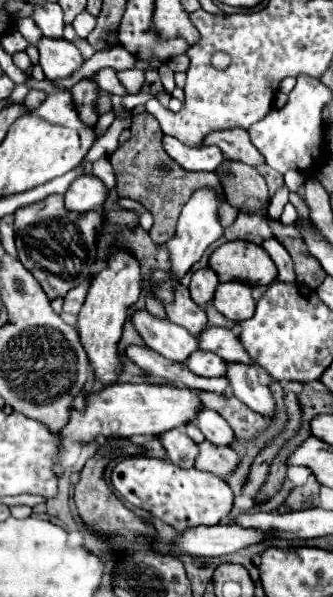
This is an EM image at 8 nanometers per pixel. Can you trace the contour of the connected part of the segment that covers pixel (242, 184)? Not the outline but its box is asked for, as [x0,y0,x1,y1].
[226,161,270,211]

